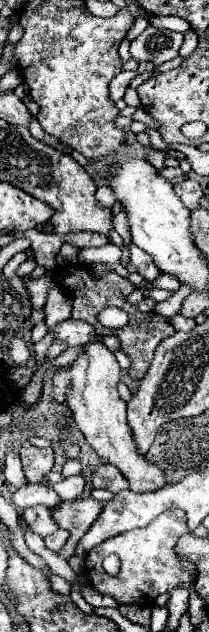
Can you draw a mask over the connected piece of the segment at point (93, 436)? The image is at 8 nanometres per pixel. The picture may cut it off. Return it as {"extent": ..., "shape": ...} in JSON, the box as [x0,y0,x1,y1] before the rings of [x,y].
{"extent":[69,342,167,492],"shape":[[[91,342],[85,346],[83,354],[69,368],[73,386],[69,390],[69,408],[77,428],[83,432],[87,444],[109,464],[117,466],[127,478],[131,492],[155,492],[167,484],[165,474],[159,466],[147,462],[147,458],[137,450],[133,432],[127,424],[127,404],[117,394],[119,384],[119,364],[113,352],[103,342]]]}

